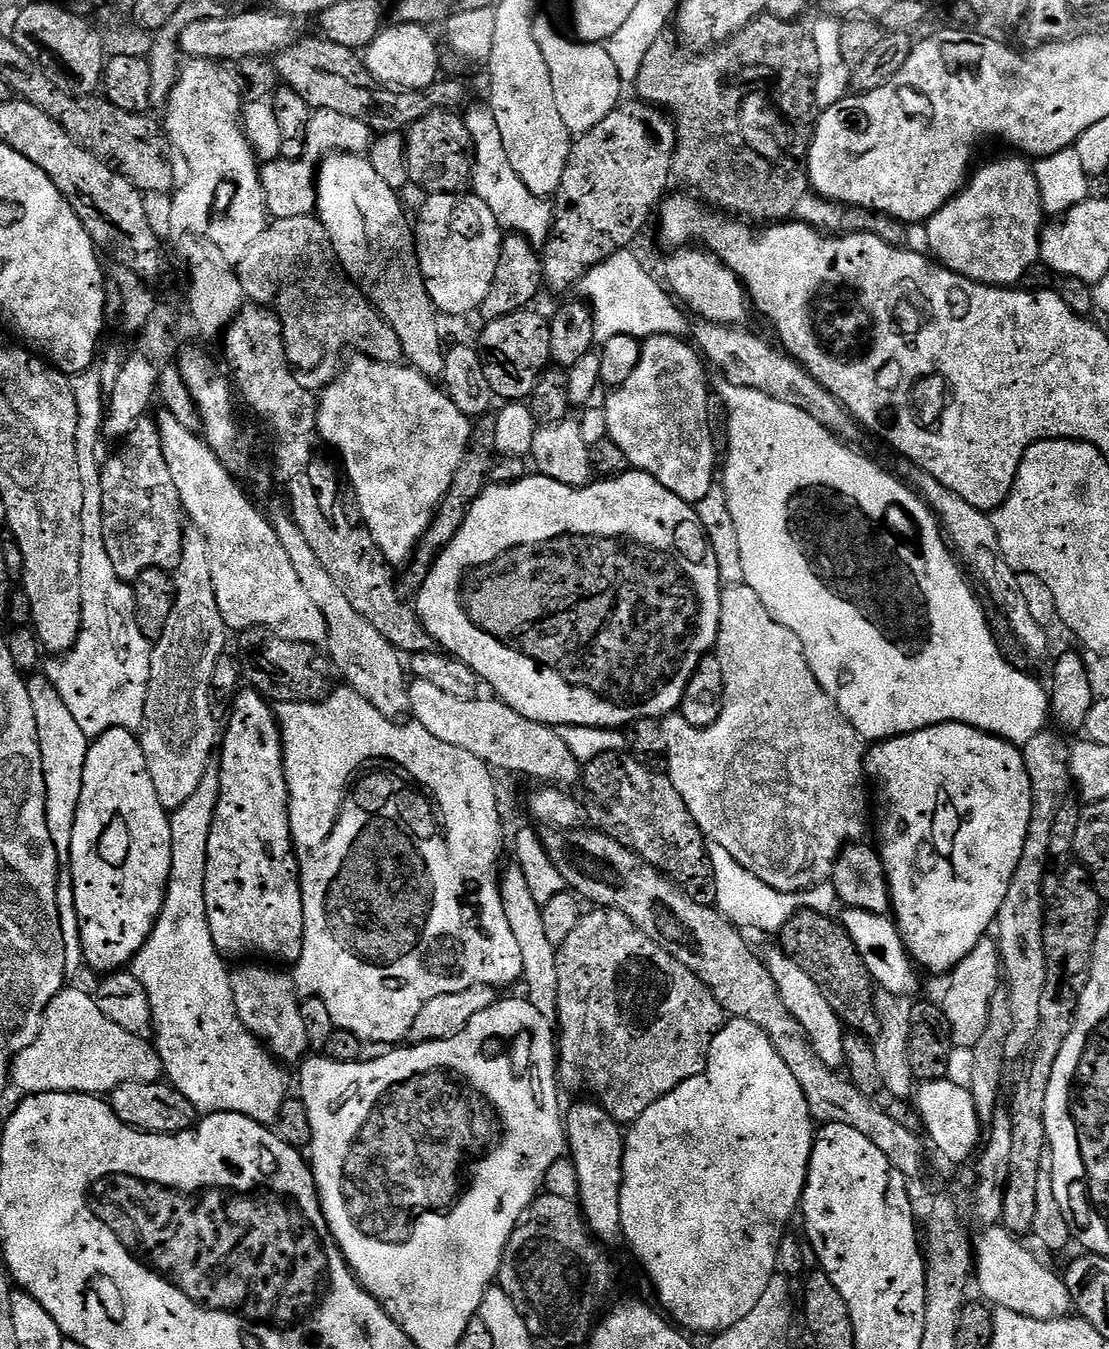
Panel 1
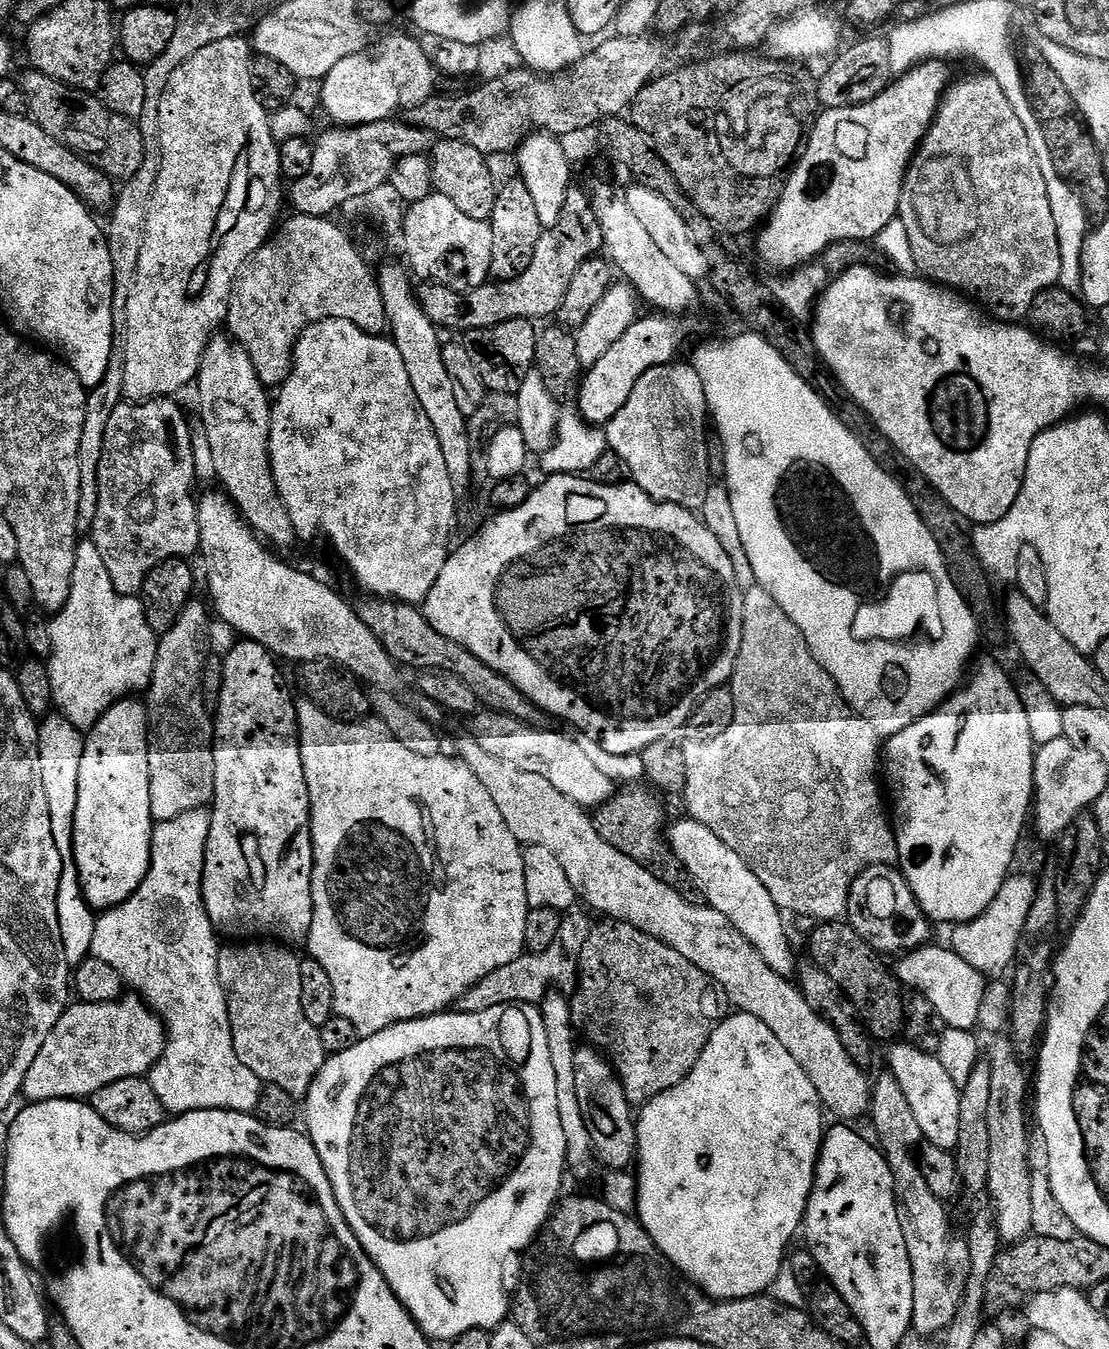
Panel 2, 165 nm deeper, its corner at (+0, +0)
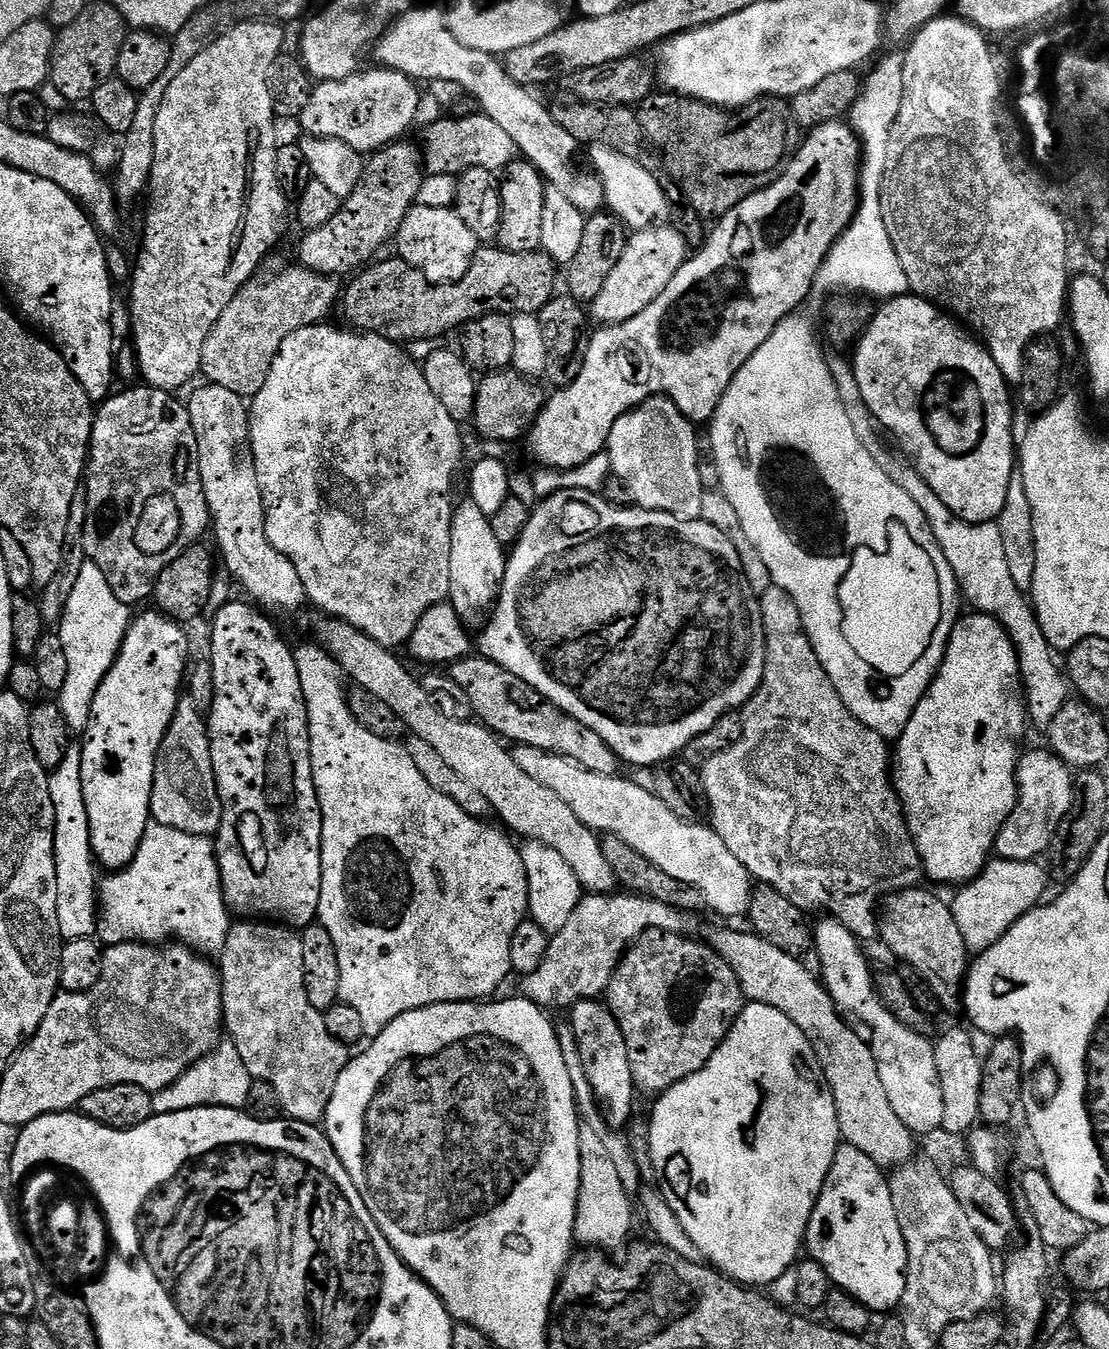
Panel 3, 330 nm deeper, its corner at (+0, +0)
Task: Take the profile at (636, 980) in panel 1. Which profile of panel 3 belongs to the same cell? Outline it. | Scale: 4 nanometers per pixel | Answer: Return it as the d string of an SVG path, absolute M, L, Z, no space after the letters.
M650 930L646 934L642 934L632 943L632 947L625 952L619 966L616 967L608 982L606 1003L622 1030L622 1038L626 1042L626 1054L630 1058L632 1081L636 1084L637 1093L644 1095L645 1092L646 1095L652 1096L651 1098L658 1098L666 1090L670 1090L670 1086L682 1082L682 1078L690 1078L690 1074L702 1070L702 1066L706 1066L706 1062L710 1062L714 1050L718 1050L721 1042L728 1037L728 1031L731 1030L732 1024L742 1014L746 1003L740 980L729 970L728 965L712 951L711 947L704 945L703 948L698 941L688 939L692 938L679 932L663 932L662 930Z

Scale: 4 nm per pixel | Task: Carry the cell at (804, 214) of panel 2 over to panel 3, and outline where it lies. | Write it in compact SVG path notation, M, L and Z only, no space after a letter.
M843 119L831 120L811 129L805 136L808 137L805 138L804 145L797 150L796 157L793 160L791 157L787 161L786 167L773 179L771 184L755 192L752 196L747 196L739 206L731 208L725 216L719 217L715 221L716 229L709 234L704 249L701 252L693 251L689 255L684 265L678 270L678 274L674 274L674 278L670 278L670 286L666 286L666 290L662 290L662 294L658 294L658 298L654 298L654 302L650 302L650 306L646 306L646 310L642 310L642 314L634 314L634 318L621 324L597 327L591 333L582 352L580 373L569 384L556 390L553 396L551 393L545 399L544 408L527 433L526 441L528 440L529 446L532 447L532 456L537 460L537 465L543 466L545 469L572 469L582 466L588 459L594 458L595 455L603 453L607 449L610 430L614 430L614 422L618 422L618 418L622 418L627 412L650 399L651 396L670 397L678 406L678 410L682 410L684 417L691 420L696 426L707 425L716 415L730 382L734 382L738 370L742 370L742 366L746 366L746 362L750 362L750 358L754 358L754 350L758 350L758 346L762 346L762 342L766 342L766 338L770 338L770 334L774 334L774 330L787 316L793 315L799 309L796 307L808 295L813 295L820 267L824 264L825 258L830 254L836 241L840 239L840 235L852 224L852 219L855 218L857 207L862 199L862 145L860 137L857 136L856 129L852 127L851 123L845 122Z

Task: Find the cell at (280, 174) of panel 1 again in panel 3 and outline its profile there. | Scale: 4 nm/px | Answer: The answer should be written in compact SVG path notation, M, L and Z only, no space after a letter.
M486 115L464 116L461 120L436 120L424 132L422 159L431 175L446 174L459 177L471 168L485 168L499 173L517 159L518 151L513 138Z

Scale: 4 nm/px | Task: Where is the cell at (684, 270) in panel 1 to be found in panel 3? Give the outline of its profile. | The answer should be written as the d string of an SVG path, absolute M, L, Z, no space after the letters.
M595 144L590 149L590 156L595 175L604 183L604 201L607 211L619 218L625 226L632 230L651 228L668 212L668 196L659 179L647 172L634 158L626 158L626 154L608 148L604 144Z

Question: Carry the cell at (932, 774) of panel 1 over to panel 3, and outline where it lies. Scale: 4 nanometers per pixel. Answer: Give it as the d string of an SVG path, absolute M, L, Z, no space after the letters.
M975 610L961 615L948 639L948 645L944 651L944 660L940 669L936 671L936 677L926 690L926 694L918 702L910 722L905 726L904 732L894 744L894 783L896 793L900 796L900 804L904 808L904 817L908 819L908 829L918 846L918 854L924 863L924 875L930 881L937 880L940 884L956 884L963 886L969 880L973 880L984 869L993 855L996 847L996 839L1010 814L1016 805L1016 765L1022 755L1020 739L1024 736L1024 724L1026 728L1026 705L1024 702L1024 690L1020 683L1020 663L1016 657L1016 647L1012 644L1010 634L1001 626L995 618L987 616Z

